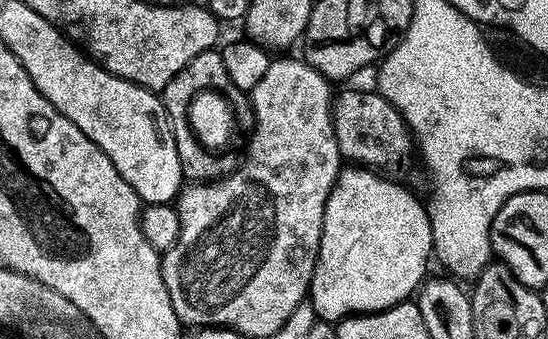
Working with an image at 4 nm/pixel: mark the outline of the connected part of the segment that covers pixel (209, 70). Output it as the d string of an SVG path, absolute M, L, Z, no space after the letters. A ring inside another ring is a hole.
M214 49L199 53L195 61L188 63L183 70L175 73L175 77L163 92L163 102L165 111L169 115L169 123L173 127L173 136L175 137L175 149L179 153L181 162L181 174L186 180L193 183L211 183L218 179L224 179L226 175L236 171L239 166L239 160L231 154L228 149L215 150L211 145L203 145L203 137L209 133L199 133L197 127L193 125L193 105L197 103L197 97L204 97L205 93L217 95L221 101L231 101L234 105L241 105L246 102L246 92L239 90L232 83L231 77L227 77L227 69L223 65L223 57L220 50ZM217 89L227 89L227 93L221 93Z

